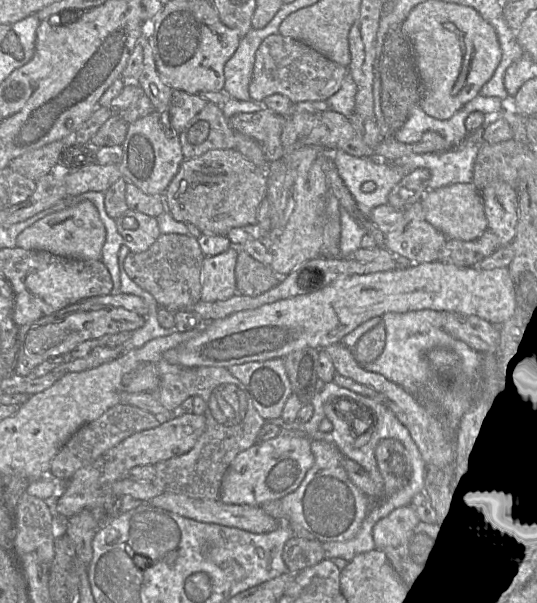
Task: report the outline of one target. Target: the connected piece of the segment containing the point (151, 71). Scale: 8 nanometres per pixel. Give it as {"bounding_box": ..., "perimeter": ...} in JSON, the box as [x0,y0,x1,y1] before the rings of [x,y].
{"bounding_box":[135,38,209,133],"perimeter":[[[149,38],[140,41],[143,47],[143,68],[135,79],[151,100],[155,111],[167,114],[171,126],[180,133],[209,103],[204,97],[175,90],[165,84],[158,74]]]}

